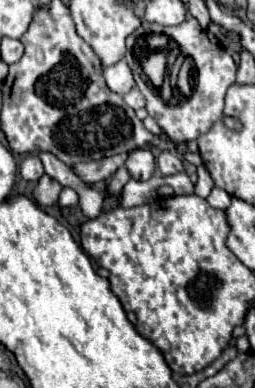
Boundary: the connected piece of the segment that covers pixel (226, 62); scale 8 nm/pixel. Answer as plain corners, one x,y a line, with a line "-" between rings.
187,16
187,20
183,24
177,24
177,26
171,26
171,28
165,28
163,30
165,34
169,34
169,38
173,38
181,50
185,50
185,56
191,58
191,96
189,98
183,98
185,102
175,102
175,104
169,104
165,102
153,88
151,84
147,82
147,78
143,76
141,72
141,66
133,54
133,46
135,46
135,38
137,34
131,34
129,40
127,40
127,54
125,54
125,62
129,64
133,76
135,76
135,84
137,88
143,92
143,96
147,98
147,112
149,116
153,116
157,120
157,124
161,126
161,130
171,138
171,140
195,140
197,136
201,136
201,132
207,132
213,122
217,122
219,118
223,118
223,100
225,100
225,92
227,88
235,82
235,72
237,72
237,66
235,66
235,60
231,58
229,52
225,52
223,46
219,44
213,44
207,36
207,30
203,30
199,26
199,22
193,18
193,16

